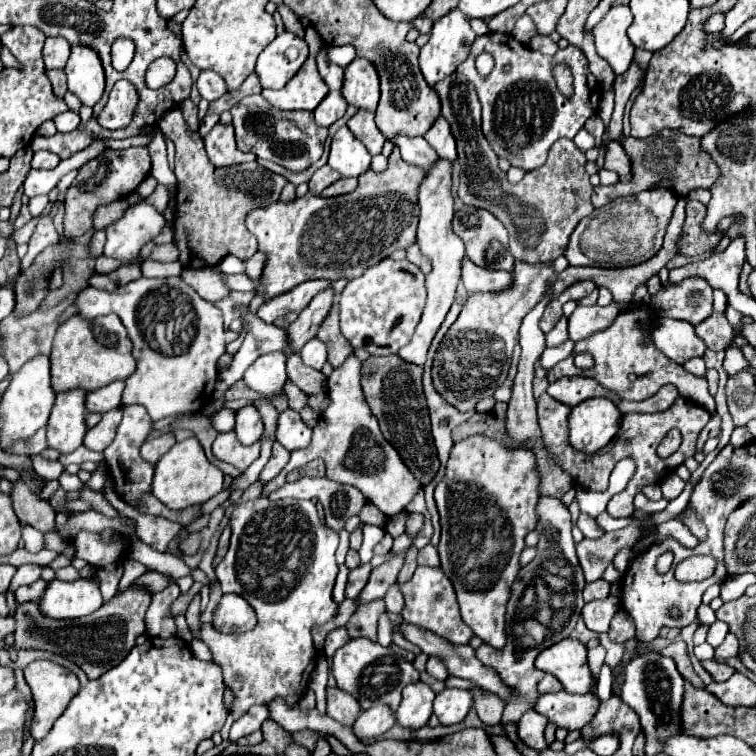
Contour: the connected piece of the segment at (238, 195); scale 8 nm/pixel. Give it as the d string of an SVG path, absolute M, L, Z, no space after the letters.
M171 108L163 120L157 124L161 132L175 142L177 156L175 156L175 176L177 176L177 206L179 212L175 214L175 244L179 248L179 262L183 268L205 268L205 266L215 266L223 256L233 254L237 258L249 258L257 252L257 240L255 236L247 230L245 226L245 216L251 208L257 206L267 206L271 202L277 202L281 196L283 186L287 184L287 178L269 172L267 168L259 166L257 162L247 162L247 164L237 164L231 168L215 168L203 148L203 140L199 134L187 132L187 124L181 116L179 108Z

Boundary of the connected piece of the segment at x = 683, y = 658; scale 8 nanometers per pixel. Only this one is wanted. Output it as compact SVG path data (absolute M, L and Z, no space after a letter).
M679 640L679 642L671 642L665 650L661 650L661 654L663 654L663 656L671 656L671 658L675 660L675 664L677 664L677 668L679 668L679 672L681 672L683 678L691 680L695 686L705 686L705 684L701 682L701 678L693 672L691 664L689 664L687 644L685 644L683 640Z

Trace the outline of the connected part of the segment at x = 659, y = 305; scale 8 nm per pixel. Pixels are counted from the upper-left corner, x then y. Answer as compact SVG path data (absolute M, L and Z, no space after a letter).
M691 276L679 284L667 282L661 290L651 296L649 306L657 316L687 320L693 326L711 316L713 288L705 278Z

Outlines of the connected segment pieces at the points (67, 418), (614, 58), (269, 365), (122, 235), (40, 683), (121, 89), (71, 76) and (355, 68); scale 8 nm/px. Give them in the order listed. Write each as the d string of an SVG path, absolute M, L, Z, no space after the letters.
M59 392L47 422L49 448L71 454L83 444L85 432L85 392Z
M611 6L607 16L593 28L597 54L605 58L615 74L623 74L631 62L635 46L627 36L627 28L633 22L629 6Z
M271 352L259 356L243 374L245 384L259 392L265 402L273 404L273 400L283 394L285 396L285 384L287 384L287 372L285 372L285 354Z
M151 204L129 206L123 216L105 228L105 256L121 262L139 258L141 248L153 242L165 226L165 218Z
M35 660L25 668L25 680L33 692L33 700L35 700L35 718L31 724L31 736L33 740L43 740L45 734L51 730L51 726L55 724L55 720L65 712L65 708L69 706L69 702L77 696L79 692L79 680L77 676L55 664L49 660Z
M119 80L115 82L111 90L111 98L103 112L99 114L99 124L103 128L125 128L135 116L135 108L139 104L139 94L135 92L137 88L129 80Z
M73 46L71 58L65 66L65 74L69 92L73 92L81 100L81 104L93 108L101 100L105 88L105 76L101 60L99 56L95 56L95 50Z
M355 58L345 68L345 82L341 88L347 104L375 112L379 102L379 74L371 60Z

